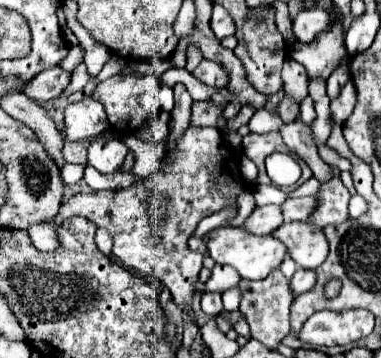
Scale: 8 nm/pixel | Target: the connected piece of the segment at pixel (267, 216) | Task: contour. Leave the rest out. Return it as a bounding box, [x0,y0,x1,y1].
[243,204,283,234]

